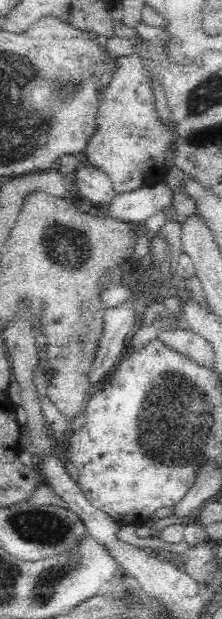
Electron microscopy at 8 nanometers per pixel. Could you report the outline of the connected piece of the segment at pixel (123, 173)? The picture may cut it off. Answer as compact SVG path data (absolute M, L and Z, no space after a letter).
M130 54L118 57L116 61L111 83L98 93L96 126L83 153L93 167L109 176L113 189L122 194L162 181L168 173L165 153L178 136L174 121L167 126L158 117L151 81L138 57Z

